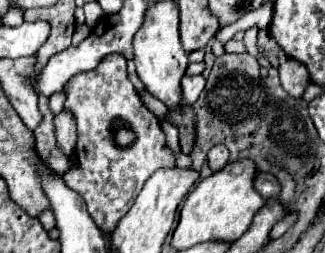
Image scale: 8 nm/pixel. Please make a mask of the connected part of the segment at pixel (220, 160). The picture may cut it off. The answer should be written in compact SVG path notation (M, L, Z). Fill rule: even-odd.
M220 144L212 146L210 152L208 152L208 164L210 164L210 168L214 172L218 172L222 166L226 166L226 162L228 162L228 148L220 146Z

